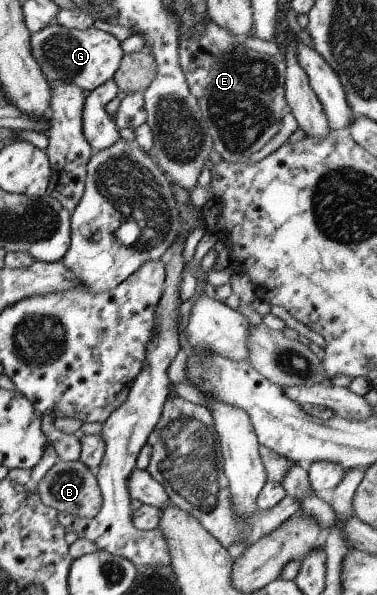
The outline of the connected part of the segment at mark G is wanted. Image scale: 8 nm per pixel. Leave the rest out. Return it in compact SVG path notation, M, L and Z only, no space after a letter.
M54 21L36 33L30 32L29 45L30 55L47 82L62 81L78 87L83 93L96 90L111 79L123 55L119 42L104 31L92 26L84 30L65 29Z

